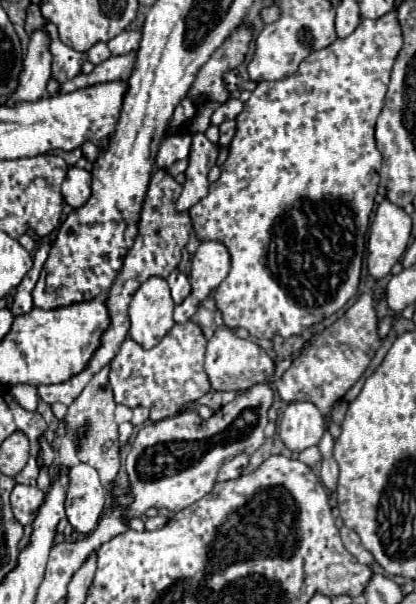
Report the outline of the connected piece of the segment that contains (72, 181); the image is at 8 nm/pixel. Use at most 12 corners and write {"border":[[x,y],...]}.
{"border":[[71,167],[63,197],[73,209],[91,197],[91,173]]}

